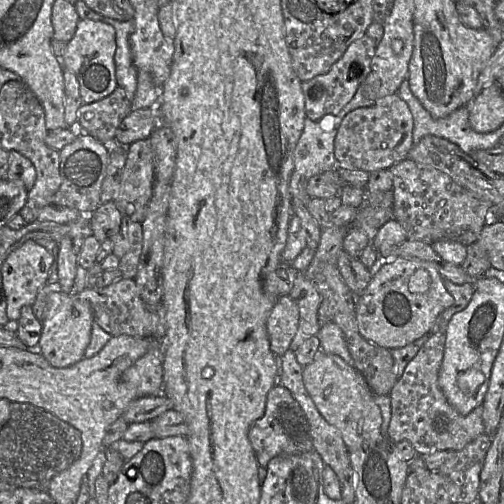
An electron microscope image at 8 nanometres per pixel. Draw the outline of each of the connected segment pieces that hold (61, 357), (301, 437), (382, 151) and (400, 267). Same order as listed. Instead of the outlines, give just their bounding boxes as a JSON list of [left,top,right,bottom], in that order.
[[37,287,94,368],[248,383,314,469],[334,94,413,173],[356,257,454,350]]

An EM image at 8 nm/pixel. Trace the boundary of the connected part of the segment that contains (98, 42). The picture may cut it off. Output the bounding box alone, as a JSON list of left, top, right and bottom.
[60,19,118,104]

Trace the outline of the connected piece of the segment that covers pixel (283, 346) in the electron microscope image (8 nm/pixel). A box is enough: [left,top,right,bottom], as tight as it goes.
[266,295,299,357]

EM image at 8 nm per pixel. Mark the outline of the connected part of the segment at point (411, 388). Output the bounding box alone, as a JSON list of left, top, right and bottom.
[387,334,485,457]

